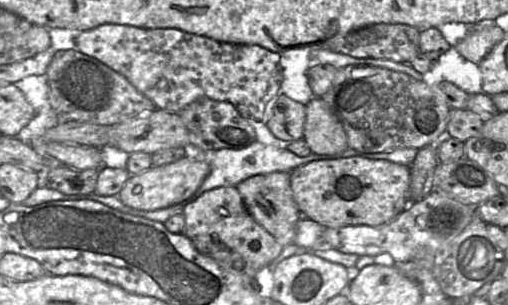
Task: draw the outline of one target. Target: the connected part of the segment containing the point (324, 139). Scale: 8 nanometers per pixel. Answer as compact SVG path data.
M322 98L312 99L305 105L305 110L303 140L312 153L335 156L349 148L342 123L330 111Z

